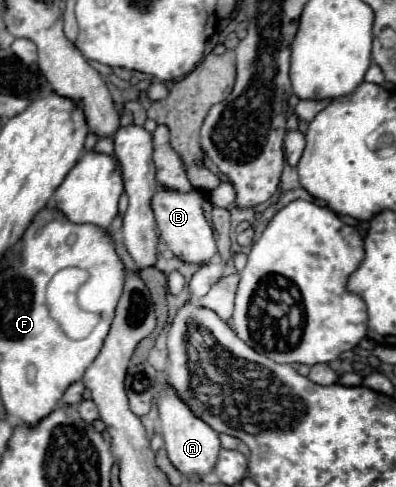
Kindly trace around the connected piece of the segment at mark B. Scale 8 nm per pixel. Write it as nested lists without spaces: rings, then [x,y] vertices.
[[[158,188],[158,192],[152,198],[152,208],[162,240],[168,244],[168,248],[174,252],[176,258],[188,264],[206,264],[216,256],[214,232],[208,220],[204,218],[202,202],[204,202],[204,194],[198,190],[166,192],[164,188]]]

